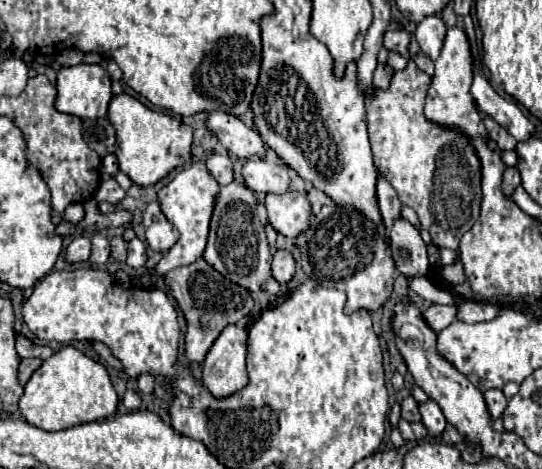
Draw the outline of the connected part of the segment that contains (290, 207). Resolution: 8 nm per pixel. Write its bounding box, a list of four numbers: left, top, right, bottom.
[266,192,312,238]

